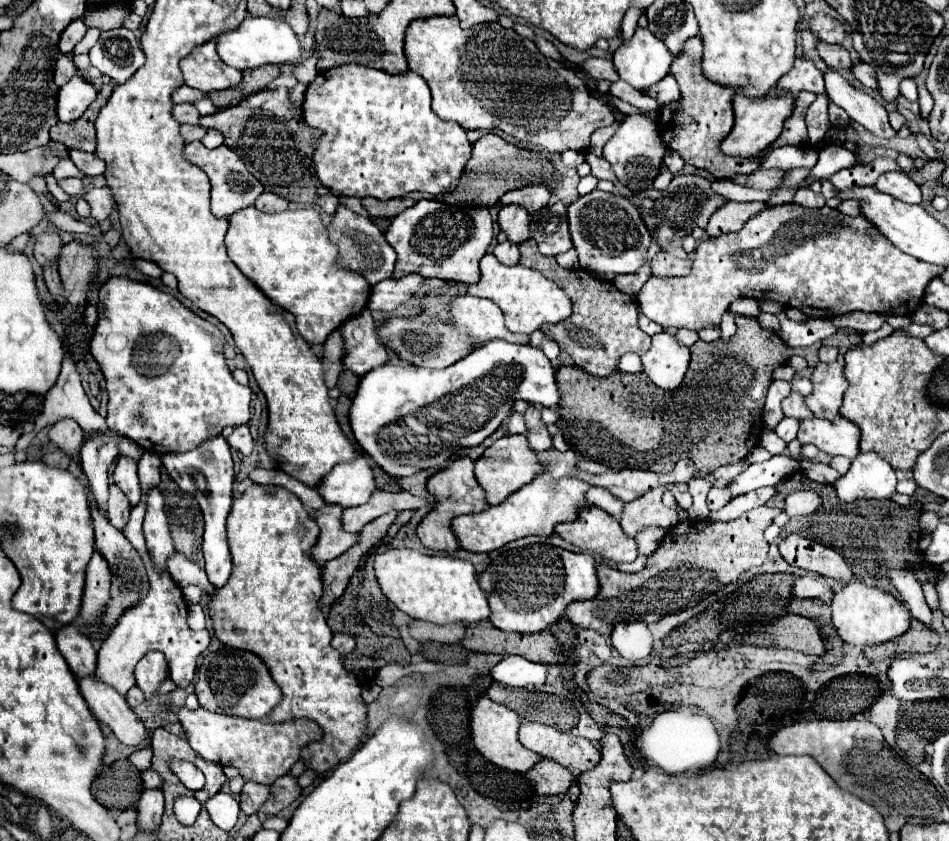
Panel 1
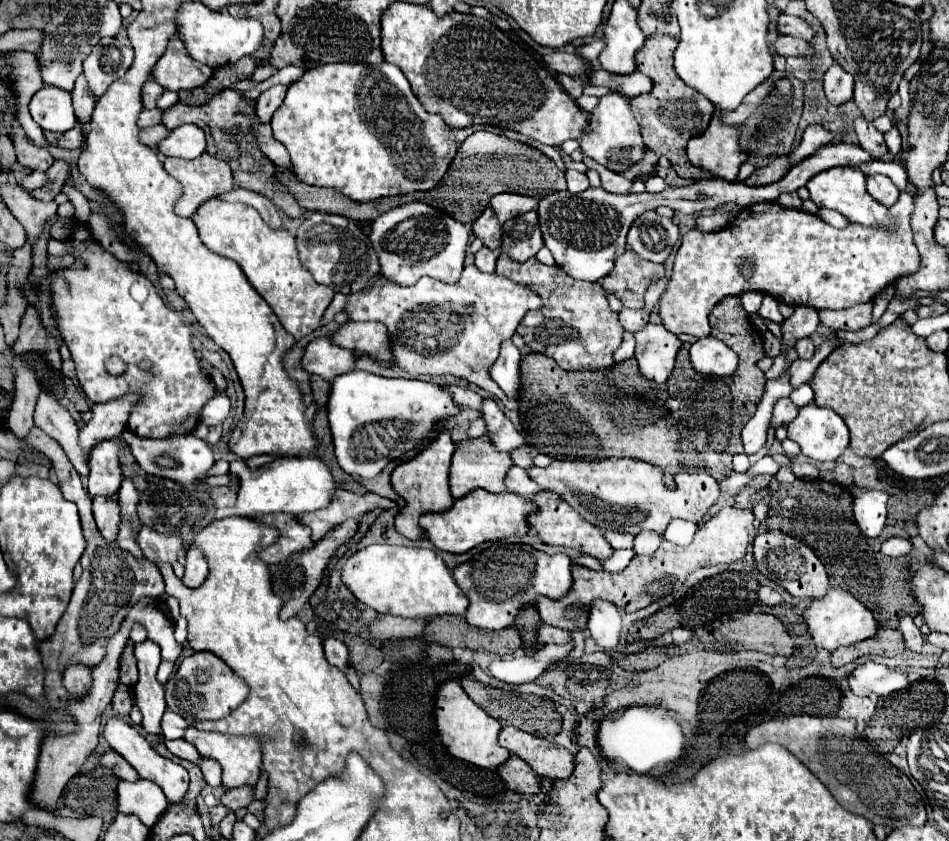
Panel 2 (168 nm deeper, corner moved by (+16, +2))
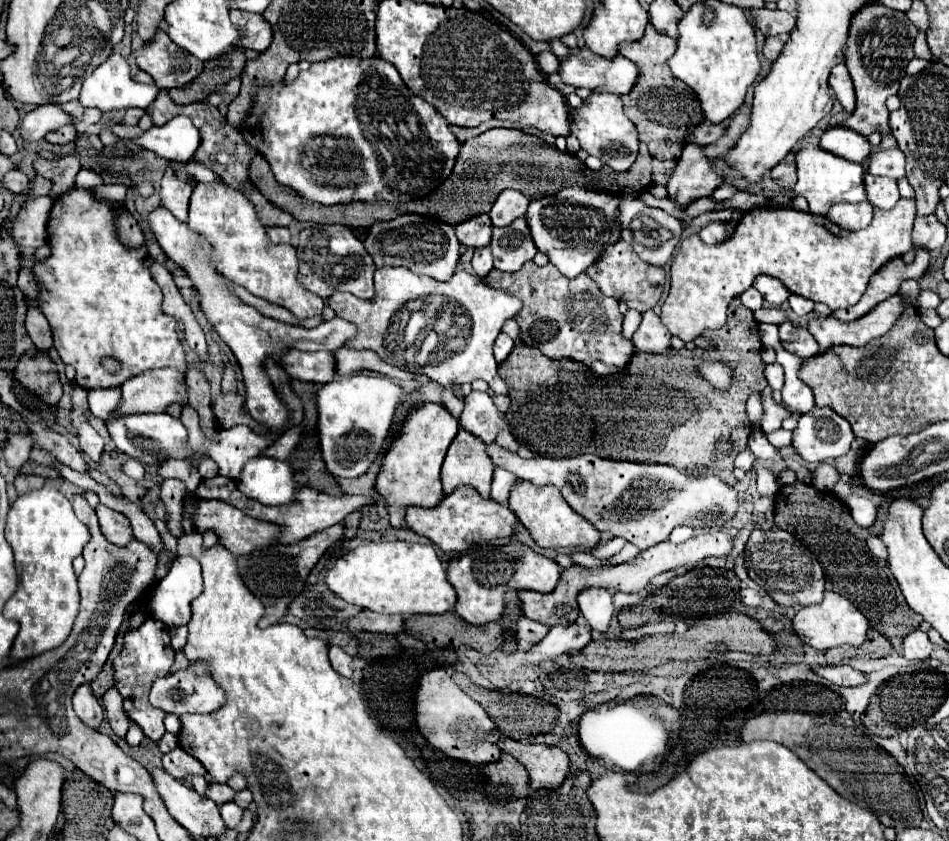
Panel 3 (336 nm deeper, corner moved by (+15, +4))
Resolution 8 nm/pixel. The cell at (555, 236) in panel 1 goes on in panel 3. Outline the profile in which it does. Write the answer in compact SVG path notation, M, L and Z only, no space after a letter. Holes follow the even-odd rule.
M525 217L515 219L507 227L495 227L491 239L491 253L495 267L501 271L517 271L525 261L531 261L537 253L529 225Z

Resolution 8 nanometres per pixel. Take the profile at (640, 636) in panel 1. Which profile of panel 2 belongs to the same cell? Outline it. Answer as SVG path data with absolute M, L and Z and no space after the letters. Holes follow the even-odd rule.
M604 599L592 601L590 615L588 615L588 631L592 639L606 651L616 649L620 641L620 631L622 631L618 607Z

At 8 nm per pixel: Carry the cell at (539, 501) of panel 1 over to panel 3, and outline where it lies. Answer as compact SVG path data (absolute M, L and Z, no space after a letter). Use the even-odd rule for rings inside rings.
M459 487L451 495L445 495L441 505L425 509L425 507L409 507L405 521L409 529L431 539L441 551L467 551L471 545L479 541L491 541L497 537L511 537L513 527L519 523L515 513L493 499L479 497L473 487Z

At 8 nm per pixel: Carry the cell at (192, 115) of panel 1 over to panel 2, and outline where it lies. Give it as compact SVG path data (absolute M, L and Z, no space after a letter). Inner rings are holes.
M144 109L142 115L138 117L138 127L144 129L144 127L150 127L150 125L156 125L156 123L160 123L160 117L162 117L160 109L152 109L152 111Z

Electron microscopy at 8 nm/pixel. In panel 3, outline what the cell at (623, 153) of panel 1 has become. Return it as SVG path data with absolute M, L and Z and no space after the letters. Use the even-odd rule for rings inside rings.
M591 93L585 103L573 111L573 129L571 133L579 139L581 149L585 149L589 155L599 157L605 165L609 165L615 171L629 169L637 159L637 129L627 119L621 97L615 93Z

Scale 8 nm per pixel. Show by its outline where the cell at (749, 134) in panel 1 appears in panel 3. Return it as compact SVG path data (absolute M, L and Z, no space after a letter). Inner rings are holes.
M687 143L677 167L669 177L667 193L669 199L685 207L693 199L711 195L721 183L723 177L715 173L713 159L705 155L705 147L699 143Z

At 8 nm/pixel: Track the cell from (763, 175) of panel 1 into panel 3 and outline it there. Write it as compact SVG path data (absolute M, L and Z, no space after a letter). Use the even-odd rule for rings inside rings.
M789 153L789 155L785 157L785 161L781 161L777 167L771 169L771 179L773 179L777 185L789 189L789 187L793 187L795 181L797 181L795 171L797 171L797 165L795 165L795 153Z

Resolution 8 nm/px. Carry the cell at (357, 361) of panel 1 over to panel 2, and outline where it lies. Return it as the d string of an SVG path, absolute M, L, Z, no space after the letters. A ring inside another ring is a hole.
M318 337L306 345L302 367L310 375L320 375L322 379L332 381L338 375L350 373L354 361L356 357L352 351L332 345L330 337Z

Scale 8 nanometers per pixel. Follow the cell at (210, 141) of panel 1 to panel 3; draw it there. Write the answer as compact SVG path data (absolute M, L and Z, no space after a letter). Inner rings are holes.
M177 115L167 125L153 125L149 131L137 137L135 143L163 159L189 161L201 143L201 135L189 117Z

